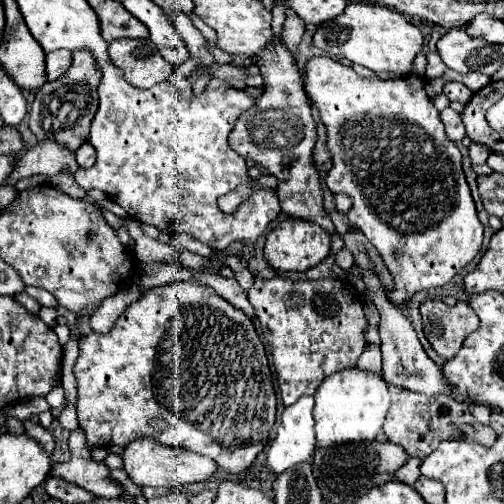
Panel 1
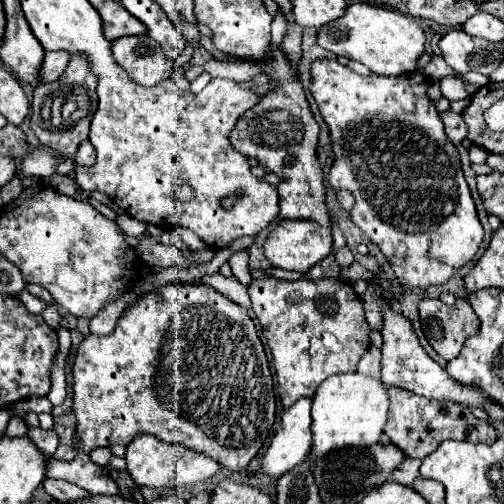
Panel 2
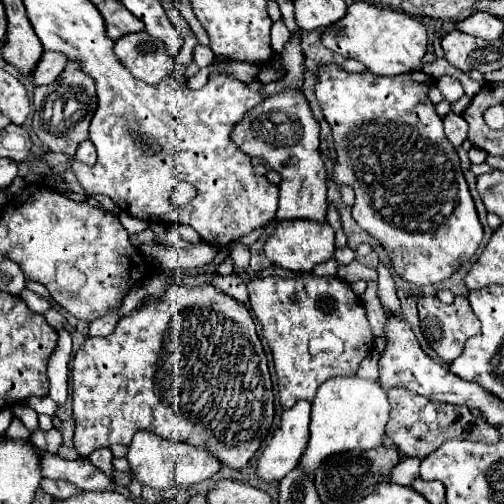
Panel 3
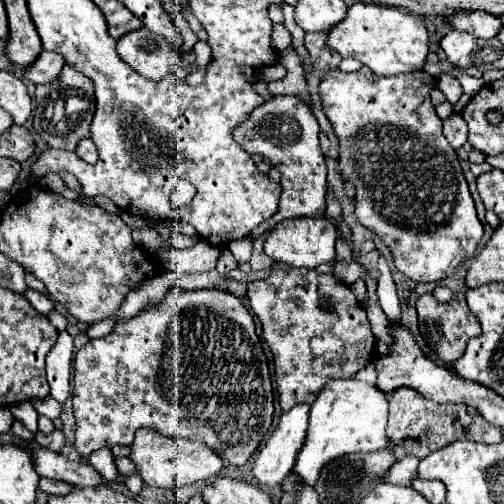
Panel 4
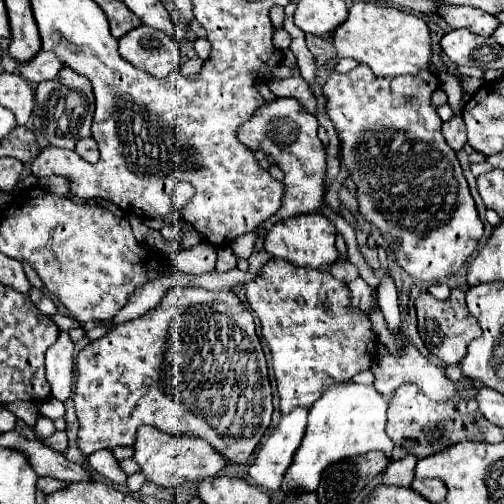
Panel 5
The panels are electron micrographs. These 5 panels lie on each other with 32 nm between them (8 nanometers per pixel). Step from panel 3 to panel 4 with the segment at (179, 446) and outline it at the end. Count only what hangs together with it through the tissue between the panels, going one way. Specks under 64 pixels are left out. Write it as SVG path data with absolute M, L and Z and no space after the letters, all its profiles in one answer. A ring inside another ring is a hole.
M140 428L136 432L134 444L132 444L132 454L130 458L134 460L138 474L142 474L144 482L150 486L158 488L176 488L192 482L204 482L220 472L224 462L220 456L216 456L212 450L206 448L204 442L194 442L194 440L176 440L172 436L164 436L152 428Z

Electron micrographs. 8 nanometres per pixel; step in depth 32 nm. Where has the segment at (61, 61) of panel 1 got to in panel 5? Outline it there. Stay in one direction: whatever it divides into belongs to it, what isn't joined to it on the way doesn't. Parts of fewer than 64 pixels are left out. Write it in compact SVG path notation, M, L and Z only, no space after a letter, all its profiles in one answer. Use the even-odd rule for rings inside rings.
M40 50L32 62L18 64L20 76L24 76L32 84L52 80L60 72L60 68L62 68L62 62L54 56L54 52L46 52L46 50Z

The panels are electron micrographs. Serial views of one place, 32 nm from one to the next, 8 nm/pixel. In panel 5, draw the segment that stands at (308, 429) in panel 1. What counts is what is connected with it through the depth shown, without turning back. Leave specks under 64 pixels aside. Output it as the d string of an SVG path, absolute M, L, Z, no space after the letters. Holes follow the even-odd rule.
M294 408L290 414L284 414L282 420L278 422L278 426L270 432L270 436L266 438L266 442L260 446L260 450L256 452L254 462L248 466L248 474L254 480L254 484L266 488L266 490L274 490L280 488L282 484L282 476L286 472L286 468L292 464L294 452L300 446L302 438L304 438L304 430L306 430L306 416L308 410L306 408Z

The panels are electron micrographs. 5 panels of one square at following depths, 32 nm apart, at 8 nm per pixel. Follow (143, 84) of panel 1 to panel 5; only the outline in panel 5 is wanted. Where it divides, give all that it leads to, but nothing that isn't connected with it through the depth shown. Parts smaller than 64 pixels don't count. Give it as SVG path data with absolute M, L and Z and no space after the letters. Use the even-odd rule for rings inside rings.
M140 24L120 38L120 56L152 76L164 78L182 62L182 50L174 36L156 32L148 24Z

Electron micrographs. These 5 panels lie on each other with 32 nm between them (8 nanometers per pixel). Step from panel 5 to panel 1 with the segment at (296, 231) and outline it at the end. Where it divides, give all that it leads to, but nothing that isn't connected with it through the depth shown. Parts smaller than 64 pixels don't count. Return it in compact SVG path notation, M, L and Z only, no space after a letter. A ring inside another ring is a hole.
M288 218L282 220L266 238L264 244L264 256L270 262L272 268L276 270L296 270L296 272L306 272L308 268L316 266L330 254L330 234L324 232L318 224L312 224L308 220L300 218Z

